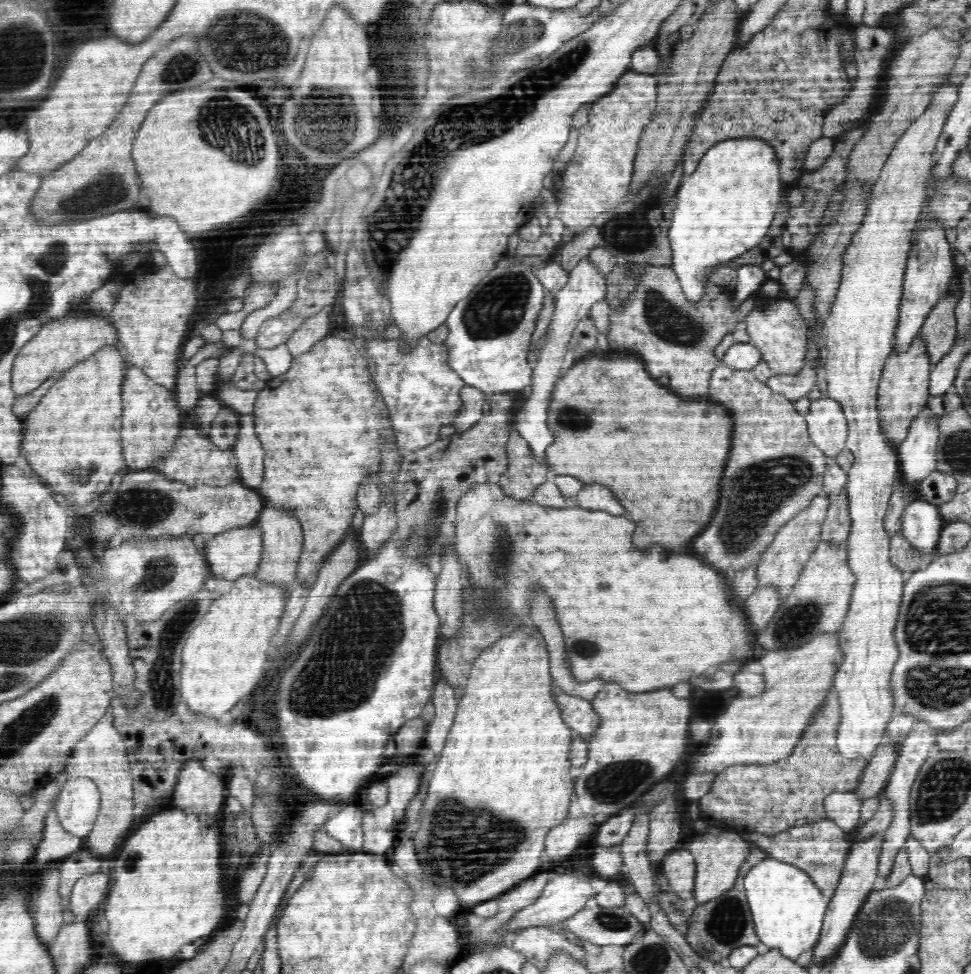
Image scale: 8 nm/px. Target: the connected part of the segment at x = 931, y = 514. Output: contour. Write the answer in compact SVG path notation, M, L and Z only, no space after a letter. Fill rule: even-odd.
M916 498L904 507L900 531L914 548L931 552L945 524L938 506Z

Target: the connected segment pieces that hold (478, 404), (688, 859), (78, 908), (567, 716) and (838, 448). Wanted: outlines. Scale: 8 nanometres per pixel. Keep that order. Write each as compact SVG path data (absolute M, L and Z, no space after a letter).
M465 385L461 390L462 408L454 416L454 428L457 430L456 435L464 433L465 430L472 429L482 418L484 402L488 395L480 389L473 386Z
M676 849L664 857L660 872L664 873L670 888L678 897L693 898L696 869L692 853L688 849Z
M102 873L86 874L75 882L70 898L70 909L79 920L83 920L91 910L100 906L100 901L107 897L108 884L108 876Z
M557 686L553 694L562 710L562 719L575 734L588 738L596 733L598 725L602 725L602 719L598 717L598 712L594 711L591 701L566 694Z
M829 396L811 401L805 421L810 440L827 458L835 459L845 450L847 420L839 402Z

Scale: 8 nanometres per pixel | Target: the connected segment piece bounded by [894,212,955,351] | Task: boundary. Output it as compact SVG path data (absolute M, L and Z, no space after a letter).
M926 212L927 219L918 222L918 228L914 234L914 244L912 244L907 258L907 269L904 277L904 284L902 289L902 306L898 312L898 320L895 330L895 347L898 351L907 350L910 342L914 342L914 338L919 336L920 329L924 324L928 315L934 309L934 306L939 304L939 301L948 292L948 285L952 278L954 278L954 261L952 259L952 248L946 239L945 224L938 218L929 218L929 213Z

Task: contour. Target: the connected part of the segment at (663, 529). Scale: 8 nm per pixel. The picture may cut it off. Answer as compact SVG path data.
M602 354L586 357L586 360L578 361L576 366L571 366L566 376L554 385L547 418L554 442L545 450L544 461L549 467L550 475L568 474L575 476L585 485L608 486L622 502L622 506L628 506L626 510L638 524L636 532L644 530L644 534L648 534L650 526L652 536L634 538L634 546L646 550L646 546L652 546L658 536L660 544L664 544L666 548L672 538L674 552L680 552L688 542L692 542L692 538L698 536L698 532L706 528L708 520L716 510L720 496L720 478L730 452L732 416L726 414L726 406L722 408L708 400L686 402L678 398L676 394L656 384L650 374L646 374L644 364L645 362L638 358Z

